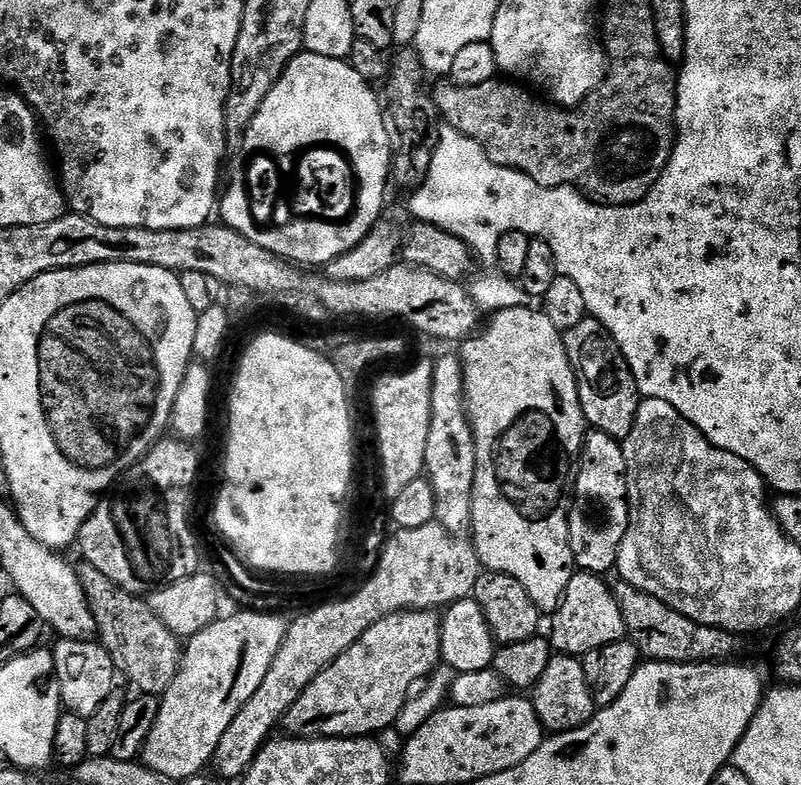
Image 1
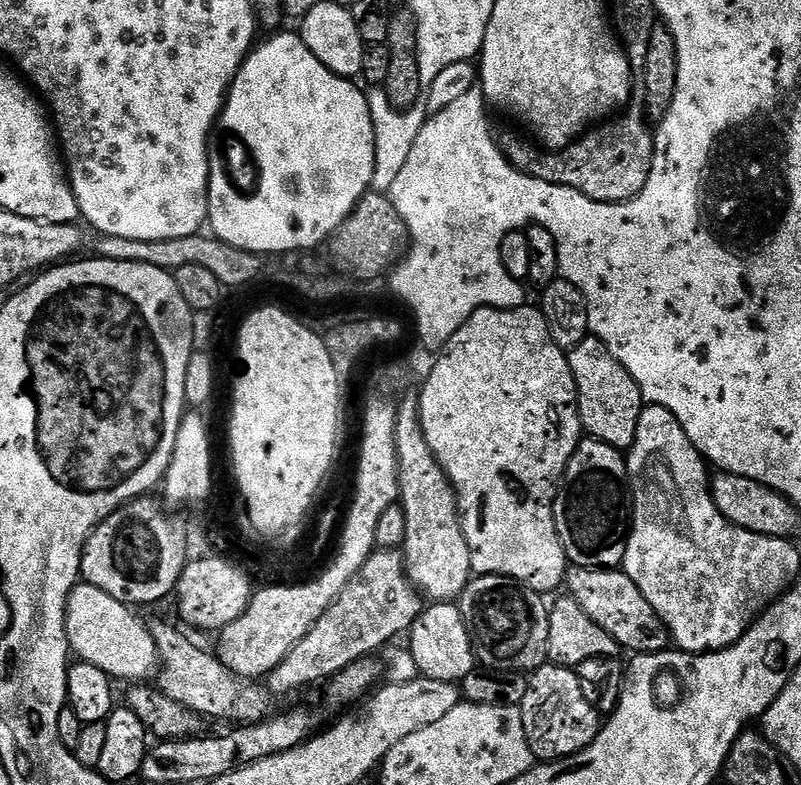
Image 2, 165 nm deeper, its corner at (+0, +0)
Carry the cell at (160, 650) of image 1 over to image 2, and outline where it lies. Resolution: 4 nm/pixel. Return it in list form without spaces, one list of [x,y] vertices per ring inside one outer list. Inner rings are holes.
[[[164,620],[151,621],[152,637],[156,643],[158,661],[158,687],[166,698],[182,702],[190,711],[201,718],[213,716],[216,720],[236,720],[237,725],[256,724],[273,711],[274,697],[263,683],[245,680],[234,675],[223,663],[219,655],[199,648],[188,636],[183,636],[172,624]]]

